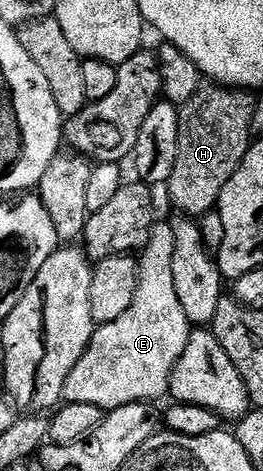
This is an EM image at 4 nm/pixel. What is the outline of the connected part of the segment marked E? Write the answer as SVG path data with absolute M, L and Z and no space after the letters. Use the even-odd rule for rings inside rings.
M155 223L151 226L137 260L139 282L137 295L133 295L133 305L125 311L125 315L121 315L121 319L113 319L113 323L96 328L85 355L81 355L77 367L73 367L73 371L69 371L69 379L65 379L64 402L93 403L101 410L110 411L129 403L152 403L158 397L168 396L173 367L177 359L181 359L181 351L185 351L185 343L189 343L193 328L185 319L185 311L177 300L177 290L173 288L173 231L170 224Z

